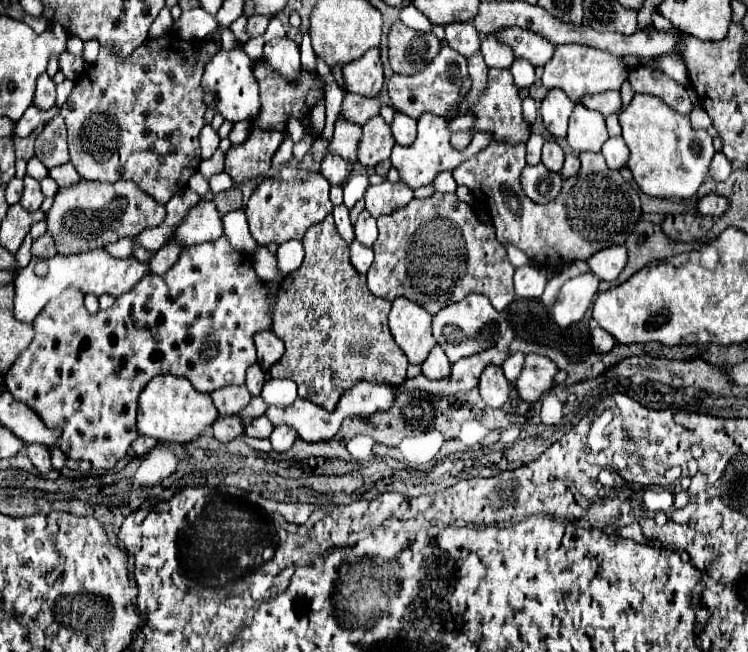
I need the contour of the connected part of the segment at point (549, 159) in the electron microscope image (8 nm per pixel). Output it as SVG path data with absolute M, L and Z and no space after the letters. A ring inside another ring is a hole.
M550 140L550 142L544 144L544 148L542 148L542 164L548 170L552 170L552 172L560 172L562 170L564 152L562 152L562 148L554 140Z

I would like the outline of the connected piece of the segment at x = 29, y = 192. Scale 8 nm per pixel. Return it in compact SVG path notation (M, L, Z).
M30 174L24 176L24 194L22 194L22 200L20 204L28 210L28 212L36 212L42 204L44 196L42 196L42 190L40 190L40 182L34 180Z

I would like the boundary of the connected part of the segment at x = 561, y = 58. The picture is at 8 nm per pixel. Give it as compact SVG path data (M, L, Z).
M564 44L558 46L554 56L544 66L542 84L546 88L560 88L564 90L574 102L578 102L586 94L596 94L604 90L620 90L620 86L628 80L628 64L620 56L610 56L608 52L590 48L590 46L578 46L578 44Z

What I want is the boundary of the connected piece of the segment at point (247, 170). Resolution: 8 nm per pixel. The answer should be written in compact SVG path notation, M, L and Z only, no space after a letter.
M264 60L256 62L254 74L256 74L256 80L258 80L258 86L260 86L260 98L262 98L260 116L256 120L252 120L252 130L250 130L250 136L246 138L246 142L244 144L238 144L238 146L232 146L226 152L226 168L224 170L232 176L232 180L236 184L240 184L244 180L258 178L262 174L268 174L270 172L270 166L272 166L272 156L278 150L280 142L288 134L288 130L286 130L288 116L304 118L312 110L314 102L320 96L324 96L322 78L316 76L316 74L302 72L302 76L296 82L290 84L284 78L280 78Z

